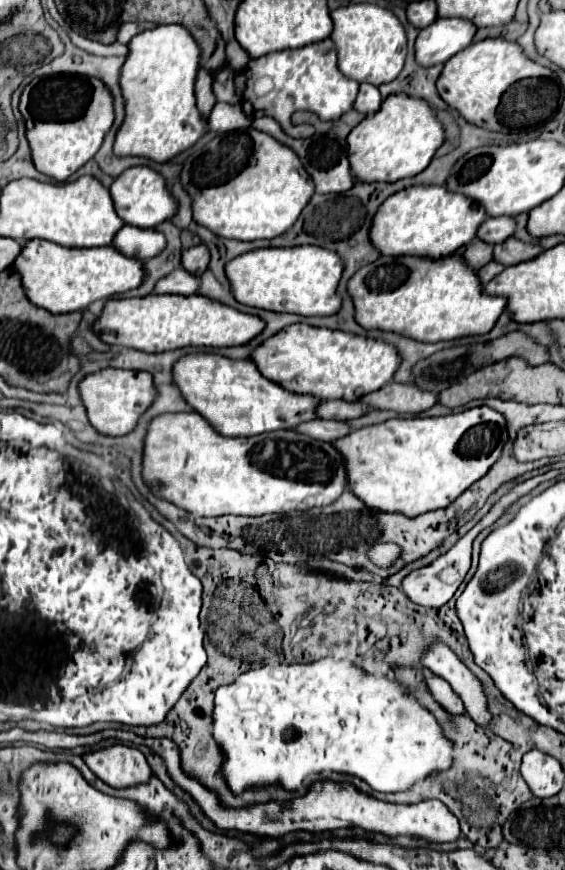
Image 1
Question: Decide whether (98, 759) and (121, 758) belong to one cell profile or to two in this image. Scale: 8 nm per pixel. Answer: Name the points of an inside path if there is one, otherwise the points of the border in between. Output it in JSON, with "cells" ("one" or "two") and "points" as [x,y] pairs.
{"cells":"one","points":[[107,760]]}

